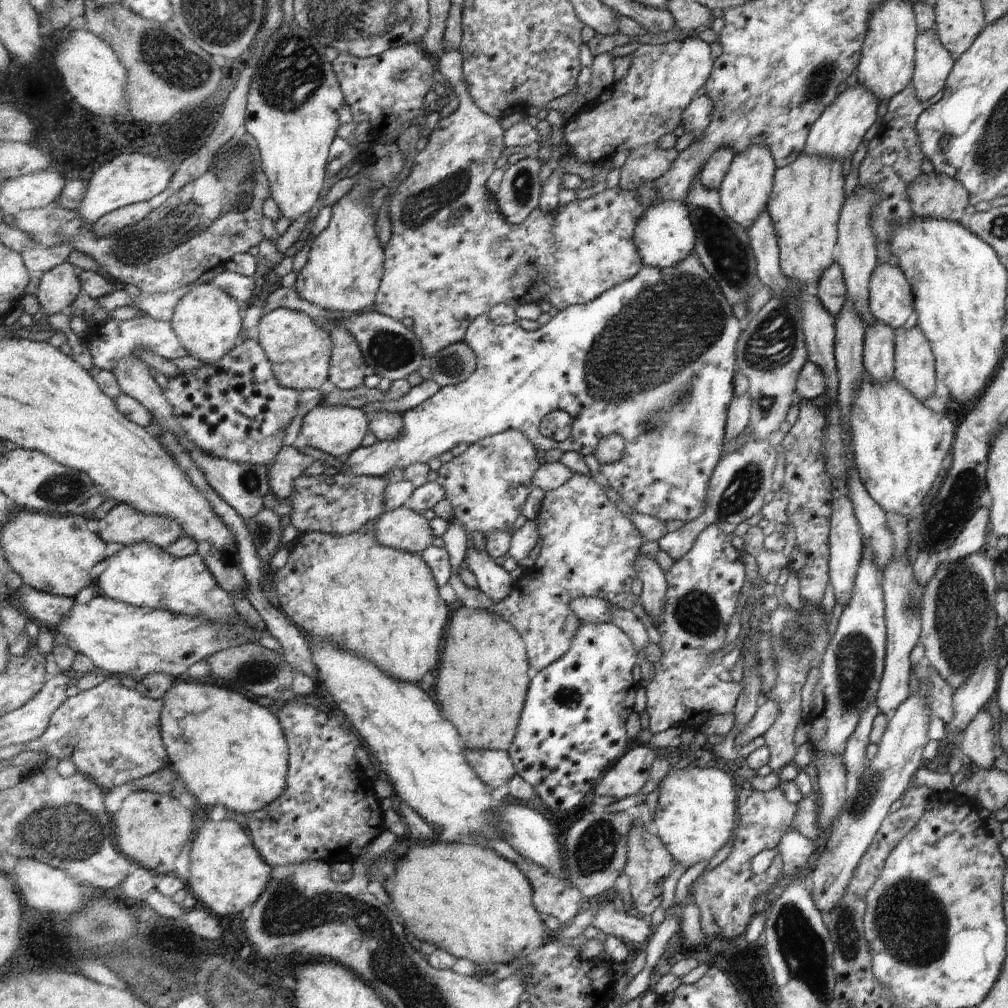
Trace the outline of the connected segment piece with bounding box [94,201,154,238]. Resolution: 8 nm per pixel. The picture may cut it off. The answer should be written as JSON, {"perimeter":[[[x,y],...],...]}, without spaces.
{"perimeter":[[[150,201],[122,207],[104,216],[94,227],[94,232],[100,238],[110,236],[110,234],[115,234],[126,227],[142,222],[142,220],[150,216],[153,210],[154,208],[152,208]]]}

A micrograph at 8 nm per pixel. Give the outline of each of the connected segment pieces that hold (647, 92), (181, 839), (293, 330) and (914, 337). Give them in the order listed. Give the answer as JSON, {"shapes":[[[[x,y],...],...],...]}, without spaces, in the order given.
{"shapes":[[[[691,33],[685,40],[674,40],[661,45],[642,45],[633,52],[634,62],[629,73],[618,82],[614,83],[600,98],[590,102],[587,107],[576,113],[565,126],[564,138],[573,149],[572,156],[576,156],[581,161],[605,162],[612,159],[618,152],[630,152],[624,166],[621,167],[620,186],[631,191],[638,191],[648,182],[656,182],[664,178],[670,168],[676,164],[680,158],[678,150],[663,149],[658,146],[658,142],[666,134],[674,134],[676,128],[683,124],[683,114],[696,100],[698,92],[707,84],[708,76],[712,68],[712,58],[710,58],[710,46],[704,44],[704,40],[696,34]]],[[[138,790],[128,795],[116,815],[117,839],[128,856],[137,860],[139,866],[154,870],[159,876],[174,873],[178,858],[186,844],[194,838],[196,818],[178,797],[148,790]]],[[[282,307],[271,311],[260,320],[255,334],[258,335],[264,350],[271,357],[272,366],[276,376],[279,377],[280,384],[288,388],[296,388],[303,393],[310,389],[321,390],[331,379],[333,336],[304,311]]],[[[918,326],[894,331],[896,382],[920,400],[930,398],[940,390],[935,371],[935,358],[930,345]]]]}

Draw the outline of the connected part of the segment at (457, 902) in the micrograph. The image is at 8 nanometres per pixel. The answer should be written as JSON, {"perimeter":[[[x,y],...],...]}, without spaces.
{"perimeter":[[[440,840],[434,842],[434,844],[422,844],[422,846],[414,848],[408,856],[404,856],[403,852],[403,855],[399,861],[395,862],[395,865],[398,874],[392,880],[388,880],[384,887],[390,895],[393,905],[396,906],[396,910],[400,912],[401,918],[408,924],[409,930],[423,942],[436,944],[438,948],[447,950],[458,958],[466,958],[466,960],[470,960],[470,962],[483,967],[490,966],[490,964],[510,964],[510,962],[516,962],[518,958],[531,958],[531,955],[540,946],[544,946],[548,940],[551,940],[549,929],[544,923],[545,915],[534,904],[534,887],[532,886],[532,882],[530,882],[530,878],[524,874],[523,869],[518,868],[518,865],[514,861],[507,860],[490,847],[473,841],[444,842],[444,840]]]}

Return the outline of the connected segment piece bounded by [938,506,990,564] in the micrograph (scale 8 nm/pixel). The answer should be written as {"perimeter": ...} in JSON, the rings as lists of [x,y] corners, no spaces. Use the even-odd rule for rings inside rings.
{"perimeter":[[[977,509],[971,520],[964,525],[964,530],[958,534],[954,544],[945,552],[941,553],[938,564],[952,564],[962,558],[970,556],[972,553],[986,551],[986,532],[988,532],[988,522],[990,522],[990,509]]]}

